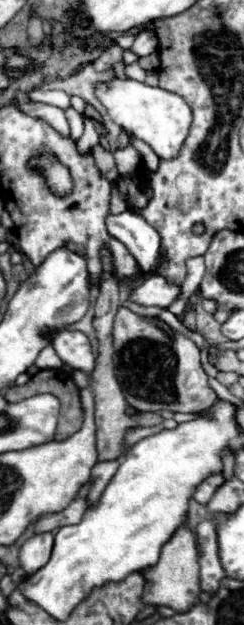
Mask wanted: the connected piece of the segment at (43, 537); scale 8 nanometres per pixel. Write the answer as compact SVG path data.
M37 534L33 538L29 538L19 552L19 560L21 560L21 568L25 570L25 574L33 574L33 570L39 570L41 566L45 566L45 562L49 562L49 554L53 552L53 534Z

